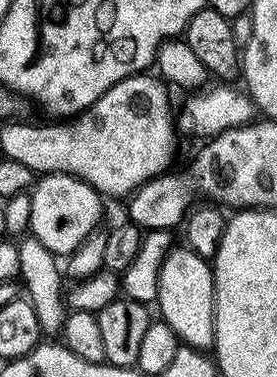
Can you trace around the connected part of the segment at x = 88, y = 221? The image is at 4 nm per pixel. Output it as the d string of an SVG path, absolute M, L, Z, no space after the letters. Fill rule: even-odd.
M66 172L39 175L29 195L31 200L29 235L38 239L57 258L71 256L88 238L92 228L103 223L103 197L79 176L70 176Z

